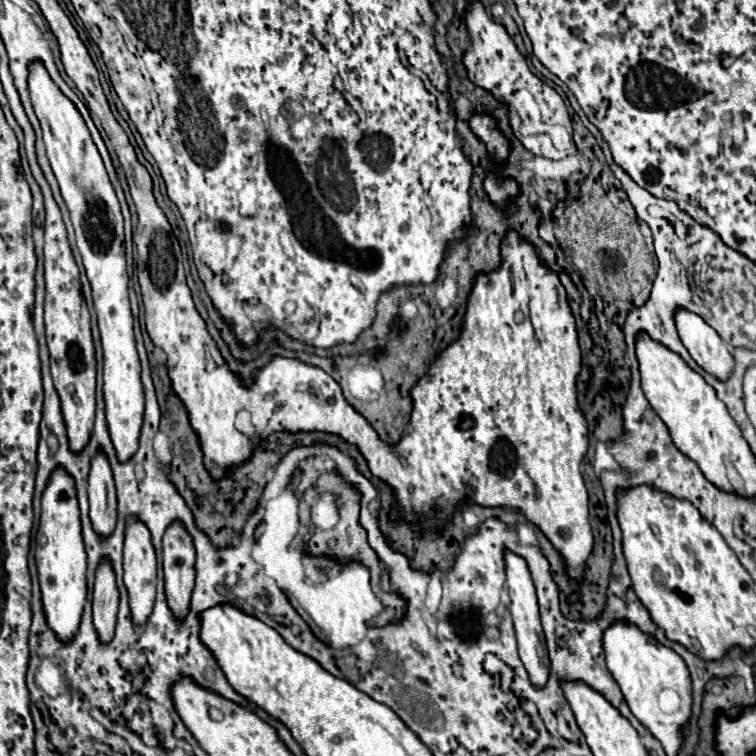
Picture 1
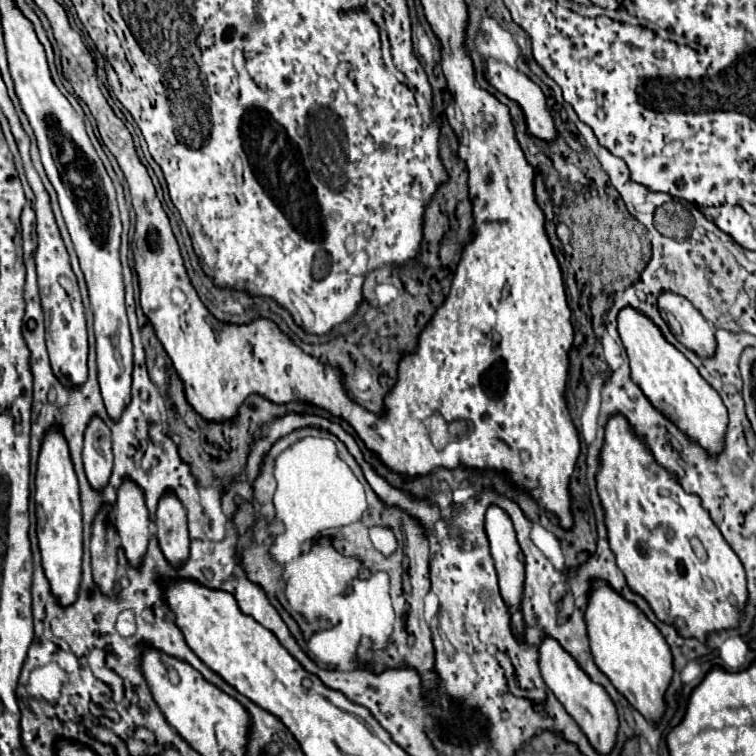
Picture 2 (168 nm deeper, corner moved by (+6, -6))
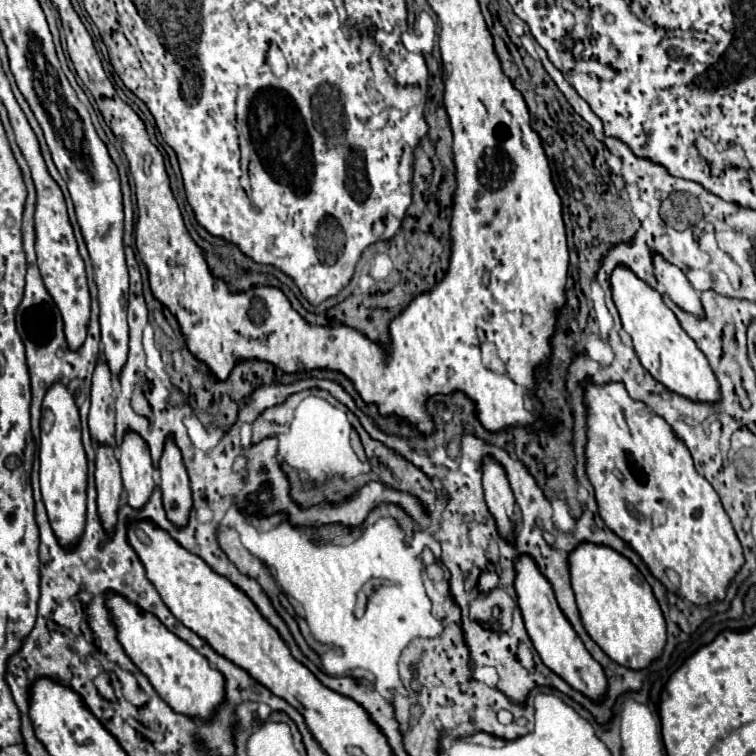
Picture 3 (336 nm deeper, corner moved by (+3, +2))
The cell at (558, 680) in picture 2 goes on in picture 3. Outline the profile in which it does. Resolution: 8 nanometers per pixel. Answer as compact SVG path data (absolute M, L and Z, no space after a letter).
M520 555L514 561L514 589L518 597L518 607L522 611L522 619L526 625L526 631L546 667L556 671L566 683L570 683L580 693L596 699L600 693L606 691L606 677L598 661L592 659L592 655L586 651L582 639L568 623L566 615L560 611L558 601L554 597L554 589L550 581L542 575L536 561L528 555Z

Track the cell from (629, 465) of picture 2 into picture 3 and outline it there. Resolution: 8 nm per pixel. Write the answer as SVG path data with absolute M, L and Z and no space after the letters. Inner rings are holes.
M584 381L586 405L586 473L596 491L598 513L604 523L616 531L648 565L668 591L686 597L696 605L708 605L724 599L726 587L744 563L740 541L732 523L720 503L714 487L694 469L692 455L686 443L672 431L672 427L642 401L634 401L624 383L594 385ZM670 573L676 573L678 583L672 583Z

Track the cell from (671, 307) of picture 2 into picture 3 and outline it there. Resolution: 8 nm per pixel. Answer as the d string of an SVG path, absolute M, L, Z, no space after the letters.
M654 253L652 261L654 261L656 279L658 279L658 285L662 287L662 291L668 293L672 297L672 301L678 303L680 309L684 309L692 315L704 315L704 311L700 307L700 297L694 291L694 287L690 285L690 281L686 279L686 275L676 265L664 261L664 257L660 253Z

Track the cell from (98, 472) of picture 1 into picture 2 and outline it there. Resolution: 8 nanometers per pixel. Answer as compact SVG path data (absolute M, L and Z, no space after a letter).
M93 419L85 431L83 465L85 465L85 475L89 485L95 491L105 489L111 477L113 453L111 453L109 427L101 419Z

